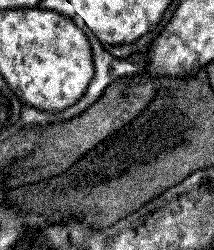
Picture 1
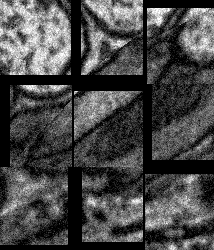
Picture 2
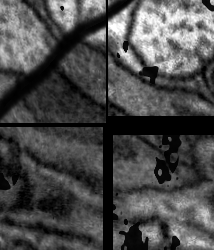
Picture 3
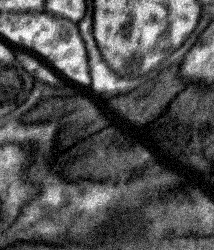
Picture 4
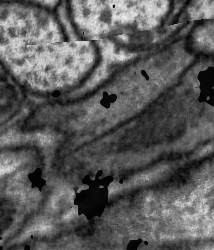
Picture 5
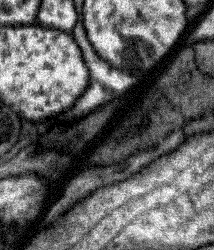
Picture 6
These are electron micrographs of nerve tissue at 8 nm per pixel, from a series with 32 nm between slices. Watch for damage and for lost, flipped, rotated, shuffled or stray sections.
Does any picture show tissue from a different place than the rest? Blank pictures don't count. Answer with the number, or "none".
none

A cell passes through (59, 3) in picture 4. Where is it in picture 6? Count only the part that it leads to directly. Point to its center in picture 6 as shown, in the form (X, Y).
(58, 13)

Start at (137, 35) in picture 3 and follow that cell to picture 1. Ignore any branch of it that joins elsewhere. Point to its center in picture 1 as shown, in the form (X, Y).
(47, 61)

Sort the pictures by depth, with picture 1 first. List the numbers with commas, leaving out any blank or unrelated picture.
1, 2, 3, 4, 5, 6

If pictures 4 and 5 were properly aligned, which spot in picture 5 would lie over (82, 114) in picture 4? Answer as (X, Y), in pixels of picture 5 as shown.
(73, 125)

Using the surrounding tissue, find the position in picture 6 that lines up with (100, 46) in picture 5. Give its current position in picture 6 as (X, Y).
(92, 69)

